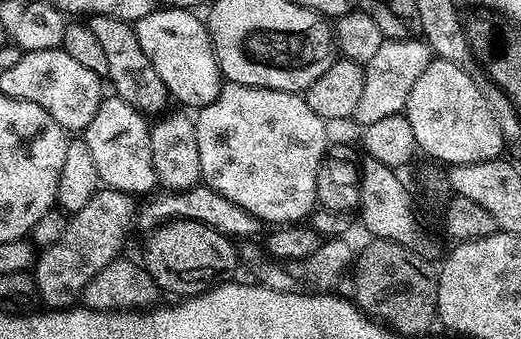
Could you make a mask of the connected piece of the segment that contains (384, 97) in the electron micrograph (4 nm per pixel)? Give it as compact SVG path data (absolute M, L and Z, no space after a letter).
M422 39L383 40L382 46L376 50L376 55L364 62L364 89L360 91L360 99L356 102L353 120L359 121L359 126L365 127L380 119L388 119L388 115L402 113L408 103L408 95L412 95L416 79L424 75L424 67L428 67L431 60L430 46Z

